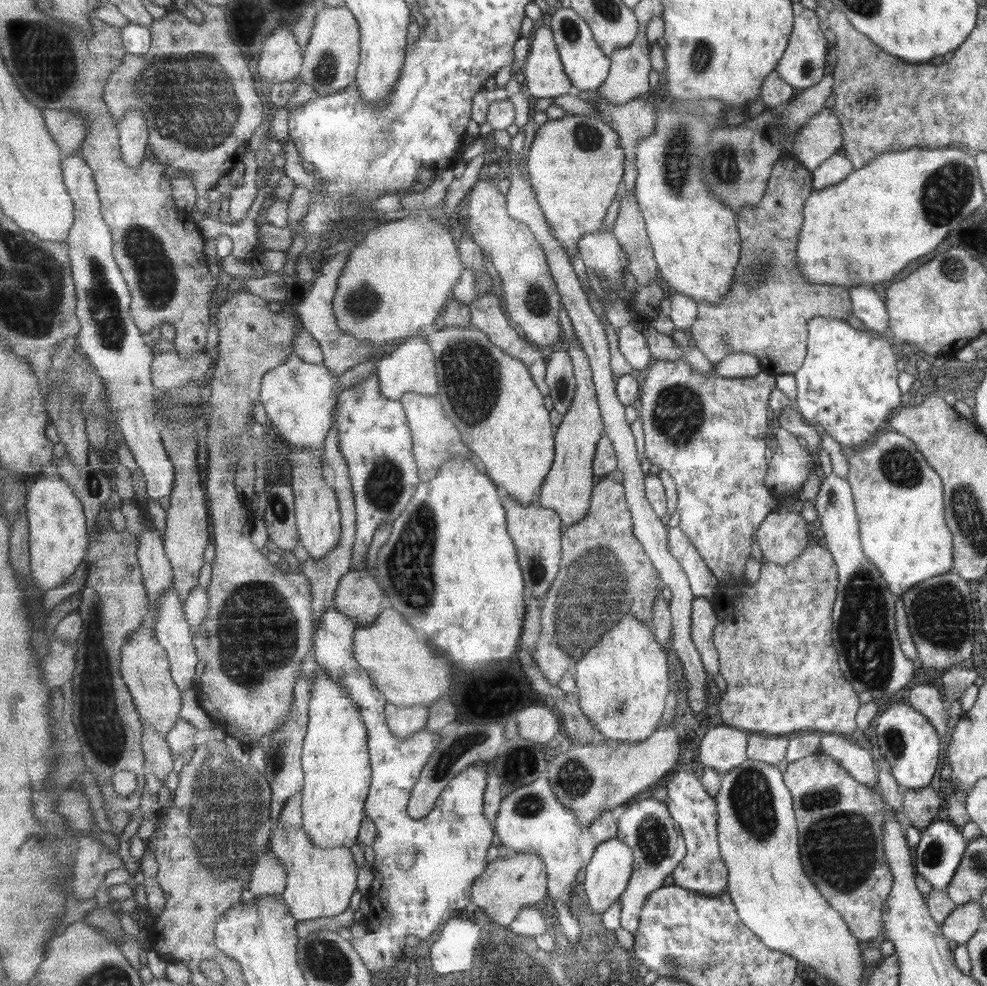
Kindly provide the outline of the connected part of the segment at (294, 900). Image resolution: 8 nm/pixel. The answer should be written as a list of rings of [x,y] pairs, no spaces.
[[[296,794],[290,798],[277,830],[272,835],[272,851],[285,867],[289,880],[283,896],[291,914],[299,920],[334,917],[344,914],[350,904],[354,892],[359,890],[358,862],[354,861],[352,850],[347,847],[320,849],[312,843],[304,829],[304,794]]]

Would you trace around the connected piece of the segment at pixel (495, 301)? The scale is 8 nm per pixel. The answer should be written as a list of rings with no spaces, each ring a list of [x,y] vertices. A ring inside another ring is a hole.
[[[490,292],[490,294],[486,294],[486,296],[480,296],[470,305],[473,312],[474,325],[488,333],[490,339],[492,339],[496,345],[502,347],[507,354],[512,354],[515,358],[520,358],[520,360],[530,368],[533,378],[537,386],[541,389],[543,396],[551,396],[551,387],[547,382],[548,357],[544,356],[544,354],[540,352],[539,346],[526,338],[524,333],[512,322],[509,313],[504,312],[502,302],[500,298],[496,296],[495,292]]]

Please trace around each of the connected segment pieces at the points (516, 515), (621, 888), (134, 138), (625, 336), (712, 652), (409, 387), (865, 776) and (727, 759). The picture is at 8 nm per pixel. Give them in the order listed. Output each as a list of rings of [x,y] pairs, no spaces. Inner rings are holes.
[[[506,497],[504,506],[507,507],[509,530],[518,546],[520,564],[524,567],[528,588],[537,599],[544,599],[559,577],[562,568],[565,533],[563,518],[558,510],[542,507],[537,501],[535,504],[526,506],[514,497]]]
[[[619,838],[604,842],[595,853],[591,864],[587,867],[587,878],[584,882],[585,892],[592,907],[602,914],[608,912],[627,892],[634,873],[635,852],[632,851],[632,848]]]
[[[130,110],[119,124],[124,160],[132,168],[140,168],[151,137],[149,124],[140,110]]]
[[[626,325],[619,328],[621,352],[639,372],[646,372],[654,364],[654,356],[645,331],[636,326]]]
[[[696,597],[696,600],[694,600],[694,626],[692,626],[693,638],[704,668],[713,676],[720,672],[718,651],[713,643],[713,631],[717,624],[717,612],[714,610],[711,601]]]
[[[426,333],[409,337],[391,353],[377,360],[379,362],[379,376],[383,383],[383,394],[388,398],[402,400],[408,392],[438,396],[442,391],[435,348],[428,341]]]
[[[827,733],[826,736],[822,736],[820,752],[834,758],[854,780],[858,780],[860,784],[868,786],[874,792],[879,792],[879,768],[874,764],[869,750],[834,734],[836,733]]]
[[[716,726],[704,735],[698,752],[699,767],[710,766],[724,776],[746,760],[746,734],[736,727]]]

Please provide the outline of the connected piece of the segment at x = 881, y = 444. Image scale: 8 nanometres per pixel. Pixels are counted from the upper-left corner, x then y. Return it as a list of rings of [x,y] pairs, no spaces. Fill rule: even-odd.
[[[882,428],[868,447],[859,448],[848,458],[847,481],[853,493],[862,550],[878,568],[892,594],[904,594],[914,584],[950,572],[952,566],[952,536],[944,522],[942,482],[940,476],[926,464],[924,455],[906,436]]]

